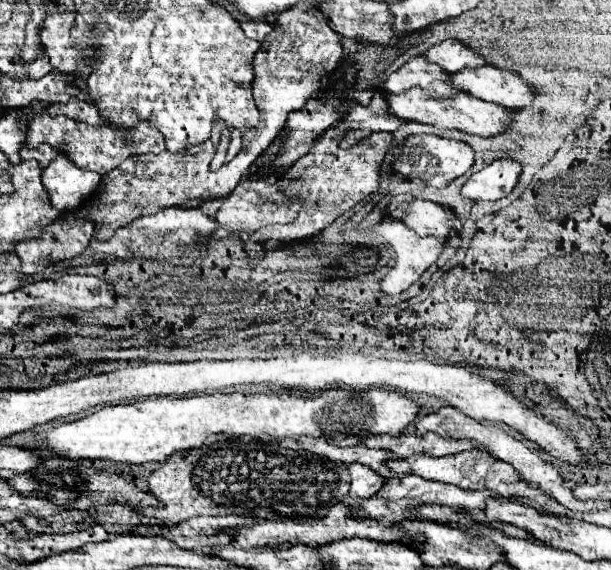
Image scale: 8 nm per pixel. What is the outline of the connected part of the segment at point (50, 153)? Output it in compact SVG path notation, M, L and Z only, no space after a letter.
M40 146L40 148L34 148L34 150L32 150L32 148L30 148L30 150L28 150L28 148L22 148L20 154L22 154L22 160L36 158L42 168L46 168L46 166L50 164L50 160L54 160L54 158L58 156L56 148L48 148L48 146Z

